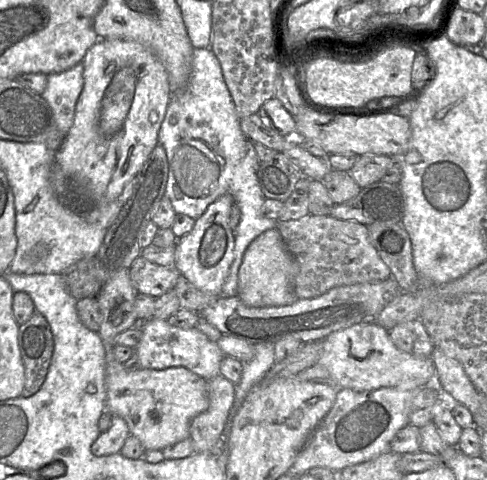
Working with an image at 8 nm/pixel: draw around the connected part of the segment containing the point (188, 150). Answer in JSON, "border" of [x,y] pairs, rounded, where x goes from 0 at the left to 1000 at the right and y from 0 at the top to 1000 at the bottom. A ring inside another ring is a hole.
{"border":[[[431,98],[398,100],[386,171],[372,190],[351,198],[326,271],[324,294],[341,315],[347,344],[339,408],[351,419],[361,446],[380,446],[405,458],[431,425],[462,404],[474,406],[480,423],[493,433],[493,463],[483,479],[483,535],[456,598],[456,619],[487,615],[491,560],[507,517],[540,483],[569,475],[573,460],[546,454],[540,448],[538,429],[546,413],[534,392],[530,346],[507,325],[505,298],[509,290],[493,267],[491,250],[491,240],[460,169],[450,125]]]}

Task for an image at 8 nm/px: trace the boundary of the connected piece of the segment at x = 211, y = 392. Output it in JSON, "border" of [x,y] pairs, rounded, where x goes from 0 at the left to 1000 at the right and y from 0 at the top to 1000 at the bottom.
{"border":[[[456,779],[423,792],[429,846],[425,854],[405,865],[390,881],[390,913],[400,931],[400,944],[429,944],[441,921],[458,908],[470,860],[485,821],[485,800]]]}

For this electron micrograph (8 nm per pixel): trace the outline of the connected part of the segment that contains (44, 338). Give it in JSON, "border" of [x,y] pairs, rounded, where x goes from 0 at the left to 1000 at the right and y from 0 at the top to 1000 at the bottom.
{"border":[[[76,648],[39,679],[37,723],[49,760],[49,808],[43,827],[57,829],[84,808],[111,733],[103,679]]]}

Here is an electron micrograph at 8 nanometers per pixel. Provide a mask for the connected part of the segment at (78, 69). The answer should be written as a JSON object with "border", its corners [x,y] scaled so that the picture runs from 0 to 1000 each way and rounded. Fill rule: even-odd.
{"border":[[[164,129],[140,146],[101,154],[94,183],[84,196],[131,285],[152,252],[156,215],[170,183],[170,146],[170,133]]]}

